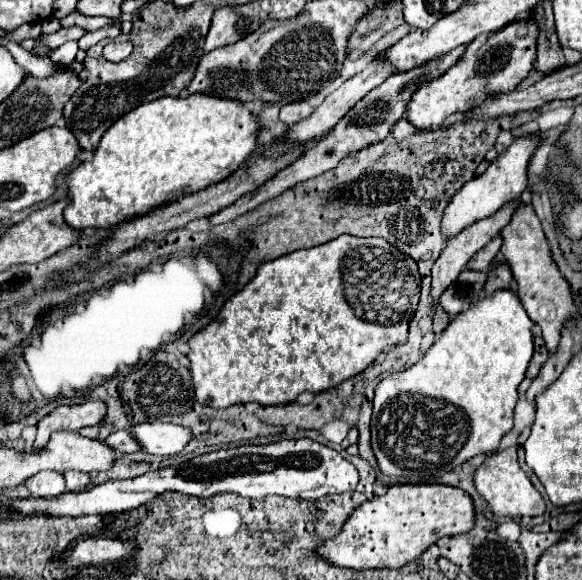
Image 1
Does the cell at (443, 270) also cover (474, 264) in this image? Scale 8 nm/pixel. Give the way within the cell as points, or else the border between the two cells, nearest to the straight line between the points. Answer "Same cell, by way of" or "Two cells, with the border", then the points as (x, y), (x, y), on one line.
Two cells, with the border (465, 268), (468, 261), (482, 247), (485, 247), (494, 237), (500, 234)

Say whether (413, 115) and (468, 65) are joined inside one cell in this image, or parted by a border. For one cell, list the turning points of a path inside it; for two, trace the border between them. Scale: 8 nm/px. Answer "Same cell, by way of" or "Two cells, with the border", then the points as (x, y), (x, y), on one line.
Same cell, by way of (432, 101)

